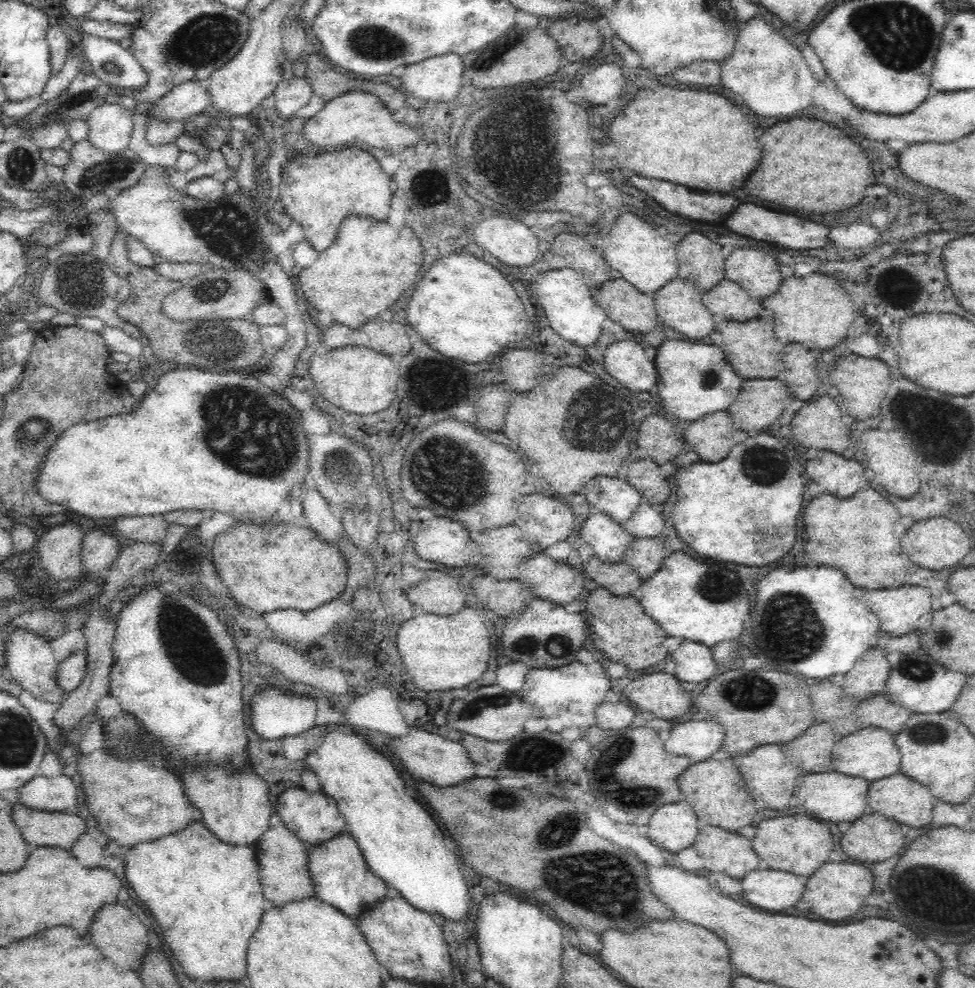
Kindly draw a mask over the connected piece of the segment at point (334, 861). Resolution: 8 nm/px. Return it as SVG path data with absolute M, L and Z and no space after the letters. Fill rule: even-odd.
M346 829L338 836L326 840L324 844L309 848L308 871L312 875L314 895L350 918L357 917L362 910L388 896L388 886L368 868L356 839L352 838Z

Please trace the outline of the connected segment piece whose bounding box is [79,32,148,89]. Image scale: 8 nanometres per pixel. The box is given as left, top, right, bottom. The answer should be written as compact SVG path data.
M82 32L79 52L92 66L92 79L124 89L141 89L148 82L147 73L136 57L116 41Z

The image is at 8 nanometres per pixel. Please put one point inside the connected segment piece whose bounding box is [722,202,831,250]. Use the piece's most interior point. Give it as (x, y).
(792, 232)

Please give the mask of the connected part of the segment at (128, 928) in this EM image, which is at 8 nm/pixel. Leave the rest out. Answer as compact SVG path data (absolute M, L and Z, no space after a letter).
M116 902L102 905L92 922L90 934L92 934L92 942L100 946L100 952L106 954L106 958L114 962L116 968L140 970L142 958L150 950L148 938L150 928L150 924L138 914L131 904Z

